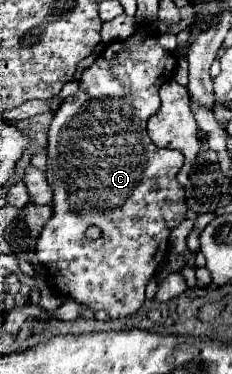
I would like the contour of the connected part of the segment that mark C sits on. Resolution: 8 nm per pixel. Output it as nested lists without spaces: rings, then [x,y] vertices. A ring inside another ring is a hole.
[[[146,26],[144,28],[138,28],[132,36],[128,36],[126,40],[120,40],[120,42],[110,42],[104,52],[100,52],[100,56],[96,58],[96,62],[92,66],[88,66],[80,78],[80,86],[78,86],[78,92],[70,98],[66,98],[60,108],[54,112],[54,118],[52,118],[52,124],[50,124],[50,130],[48,130],[48,182],[50,186],[54,188],[54,204],[52,204],[52,218],[46,222],[46,226],[42,228],[42,234],[38,238],[38,244],[36,244],[36,256],[40,262],[44,264],[54,264],[58,268],[60,274],[56,274],[54,282],[56,286],[60,288],[58,292],[60,294],[68,294],[70,298],[74,298],[76,302],[80,304],[86,304],[90,306],[94,312],[96,310],[106,310],[112,318],[126,318],[126,316],[132,316],[134,312],[140,310],[140,306],[144,304],[144,288],[146,288],[146,282],[154,276],[158,264],[162,262],[162,258],[168,254],[168,236],[170,232],[186,218],[186,200],[184,200],[184,188],[178,184],[176,176],[180,172],[180,168],[184,166],[184,154],[178,152],[178,150],[170,150],[170,148],[158,148],[150,138],[148,138],[148,132],[146,132],[146,122],[152,114],[158,112],[160,108],[160,98],[158,98],[158,90],[164,82],[172,80],[172,74],[174,74],[174,68],[176,68],[176,56],[174,52],[168,52],[164,50],[158,40],[156,40],[156,30],[152,26]],[[86,106],[96,106],[100,110],[98,116],[92,116],[90,110],[84,108]],[[90,226],[98,226],[102,236],[98,240],[88,240],[86,238],[86,228]]]

